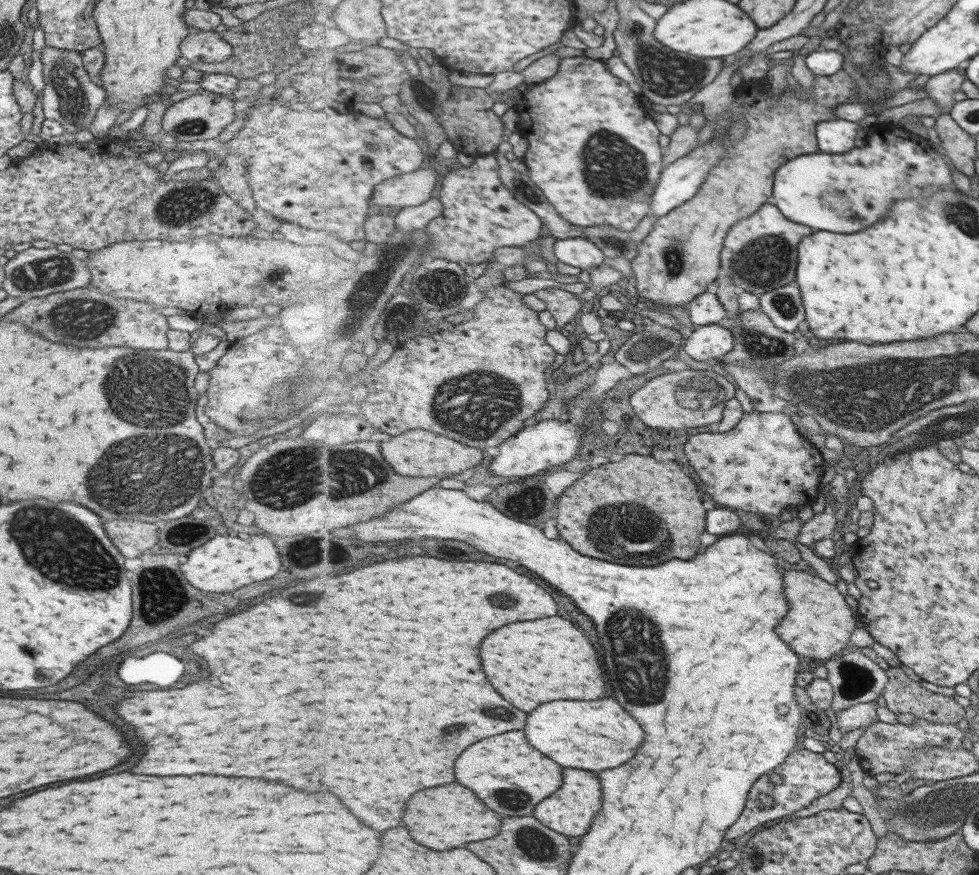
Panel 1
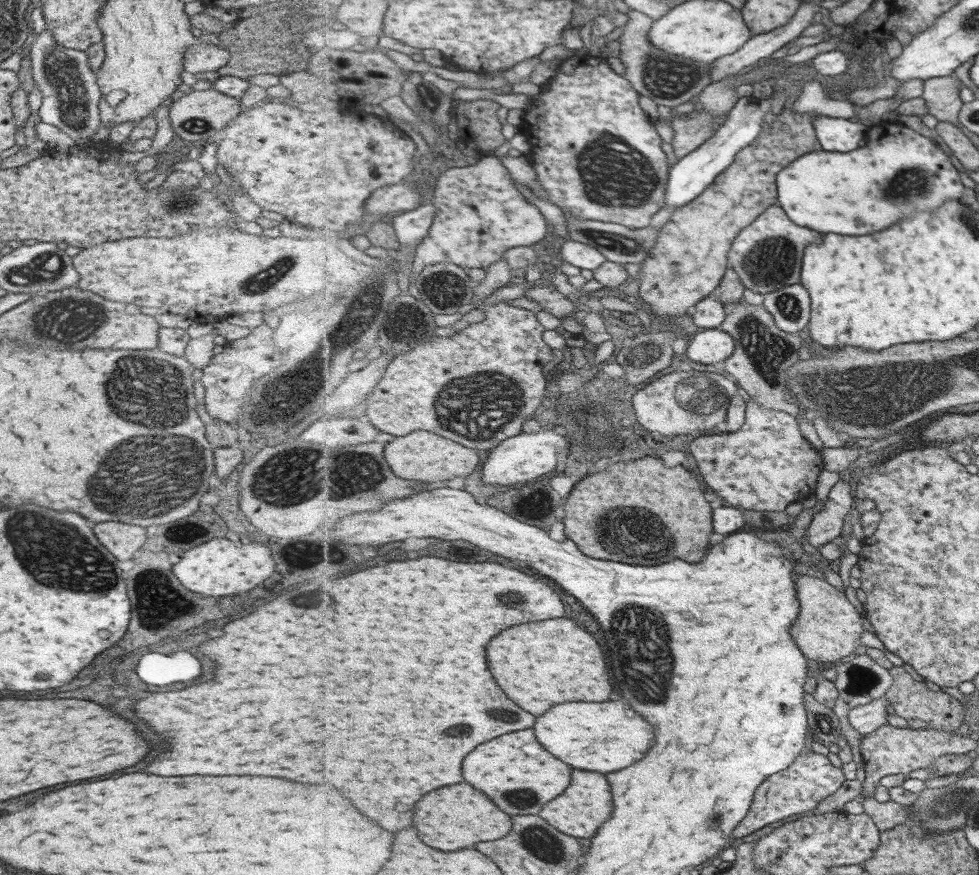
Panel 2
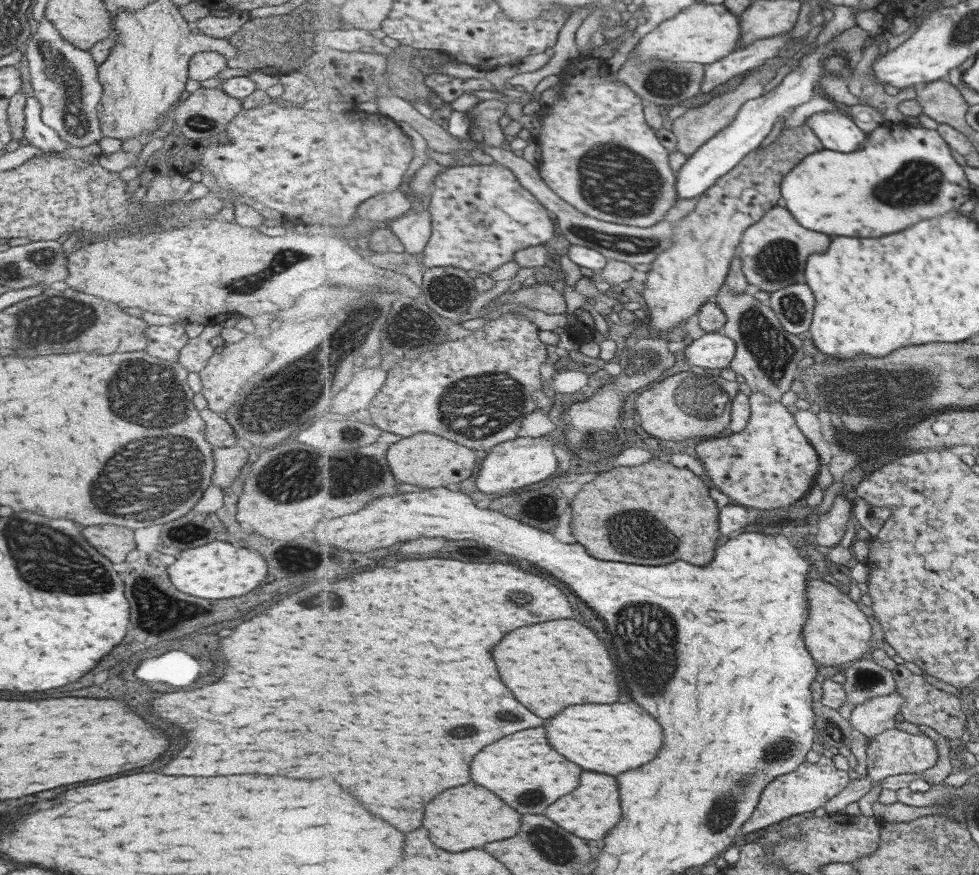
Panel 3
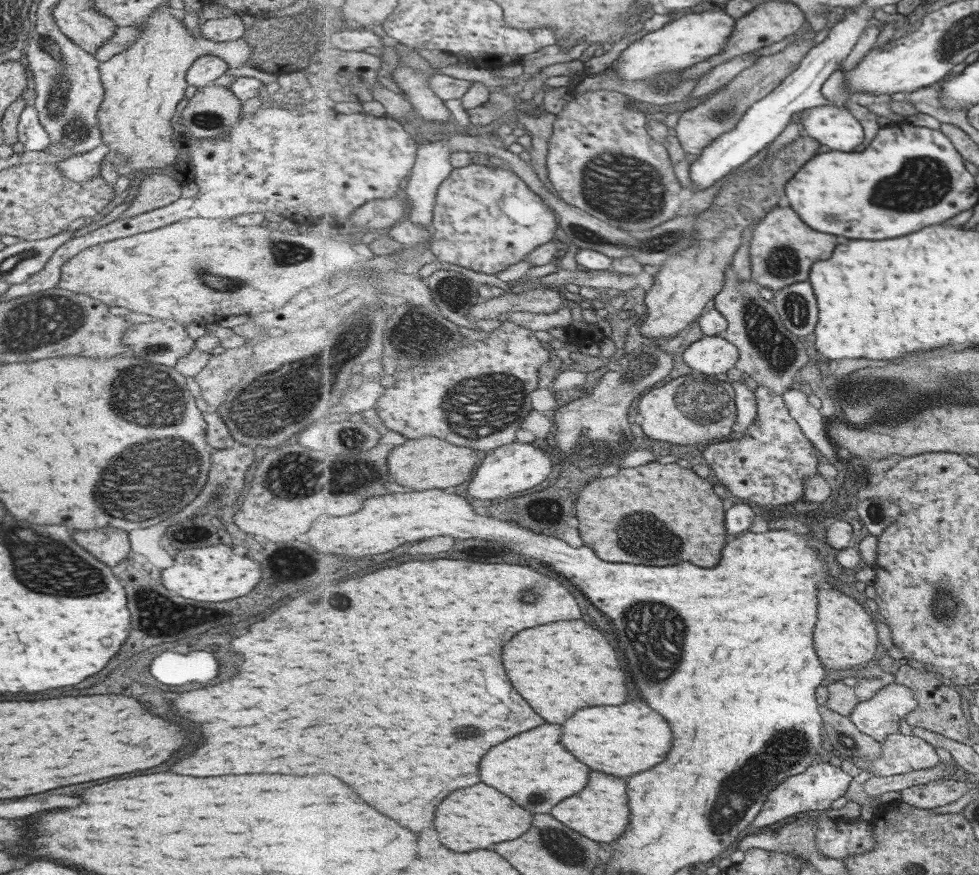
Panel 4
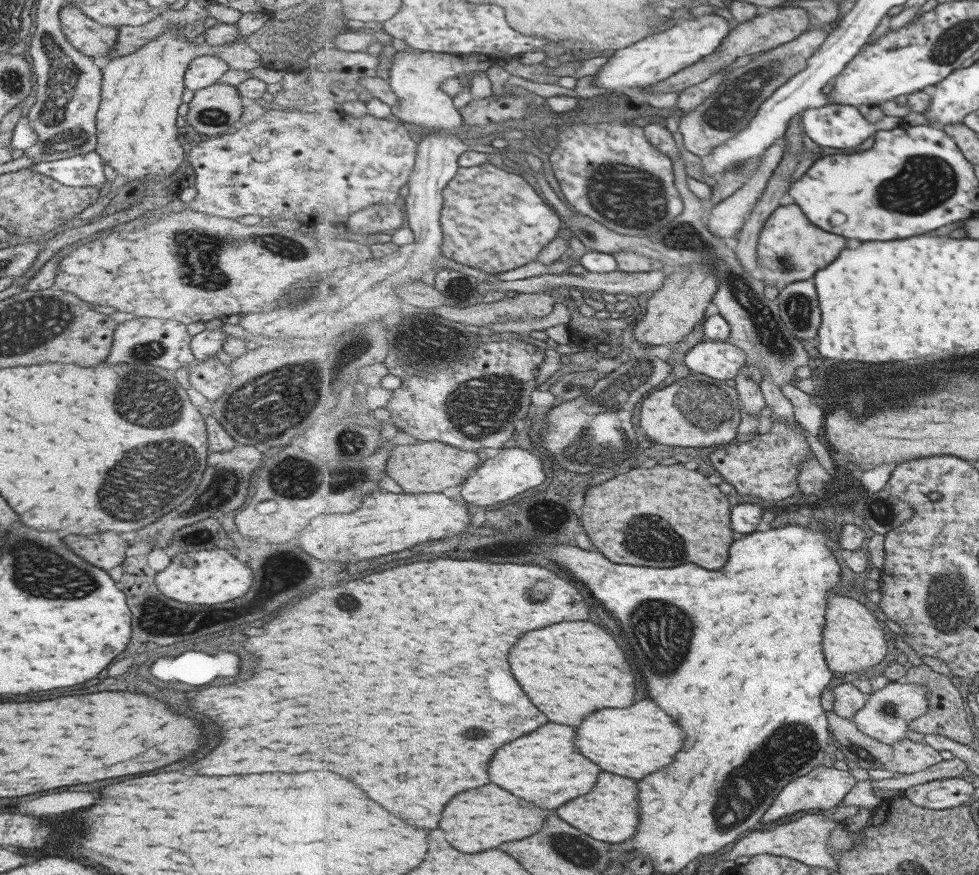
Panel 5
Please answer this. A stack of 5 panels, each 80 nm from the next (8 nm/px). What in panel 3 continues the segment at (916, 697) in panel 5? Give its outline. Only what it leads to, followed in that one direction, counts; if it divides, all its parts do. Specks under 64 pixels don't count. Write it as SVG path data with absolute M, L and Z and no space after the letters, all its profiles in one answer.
M897 692L887 696L877 696L853 709L850 722L854 729L865 737L879 736L881 733L895 729L897 712L905 707L905 698Z

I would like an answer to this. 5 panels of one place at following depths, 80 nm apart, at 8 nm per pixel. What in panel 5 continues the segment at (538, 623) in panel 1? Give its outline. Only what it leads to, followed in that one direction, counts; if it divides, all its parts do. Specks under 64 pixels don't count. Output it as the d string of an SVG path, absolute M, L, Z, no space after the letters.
M563 622L553 628L529 632L529 636L523 636L521 644L513 648L513 660L509 662L513 664L513 672L517 672L517 680L521 680L525 692L533 696L533 702L551 718L551 722L579 726L589 714L601 708L629 708L635 704L637 672L615 636L595 622Z

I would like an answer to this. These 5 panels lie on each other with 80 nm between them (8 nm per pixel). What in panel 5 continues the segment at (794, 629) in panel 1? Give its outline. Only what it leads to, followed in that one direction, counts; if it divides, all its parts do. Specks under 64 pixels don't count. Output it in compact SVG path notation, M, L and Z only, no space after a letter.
M833 596L833 600L829 600L829 632L825 632L825 648L824 653L828 660L829 666L834 672L855 674L855 672L862 674L868 668L878 667L877 664L882 664L885 656L889 654L889 642L887 640L889 631L884 624L877 619L873 613L872 606L868 603L858 601L854 598L847 598L847 596Z

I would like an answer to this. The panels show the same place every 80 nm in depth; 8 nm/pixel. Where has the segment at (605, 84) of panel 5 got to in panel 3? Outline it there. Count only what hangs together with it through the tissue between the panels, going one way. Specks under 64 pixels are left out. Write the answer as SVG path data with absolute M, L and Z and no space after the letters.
M693 2L672 18L663 21L653 31L643 36L635 45L636 56L644 62L671 60L672 62L695 62L709 65L737 50L741 44L742 30L740 16L724 5Z

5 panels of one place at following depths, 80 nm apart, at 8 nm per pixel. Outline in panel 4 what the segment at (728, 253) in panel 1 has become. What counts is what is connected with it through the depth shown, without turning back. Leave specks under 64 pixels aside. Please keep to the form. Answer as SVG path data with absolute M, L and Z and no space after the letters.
M775 207L763 221L752 228L751 281L773 292L797 282L809 282L813 264L819 260L829 260L839 244L839 236L809 228L793 208Z

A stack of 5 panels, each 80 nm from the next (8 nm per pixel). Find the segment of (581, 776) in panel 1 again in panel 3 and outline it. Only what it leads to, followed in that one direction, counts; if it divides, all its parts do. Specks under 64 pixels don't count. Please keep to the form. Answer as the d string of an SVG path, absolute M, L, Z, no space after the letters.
M585 772L585 784L581 784L577 792L571 792L569 796L565 796L565 800L557 800L557 804L553 804L553 808L549 808L549 812L545 814L551 820L557 820L557 824L567 828L569 832L585 840L603 840L623 818L617 778L599 774L599 772Z

